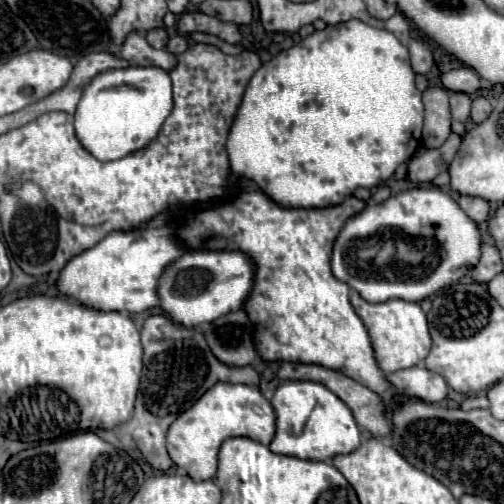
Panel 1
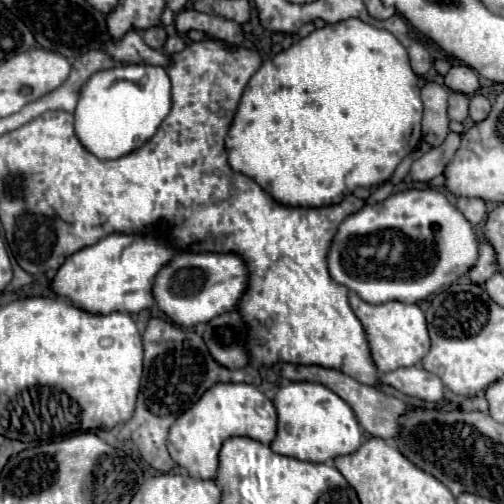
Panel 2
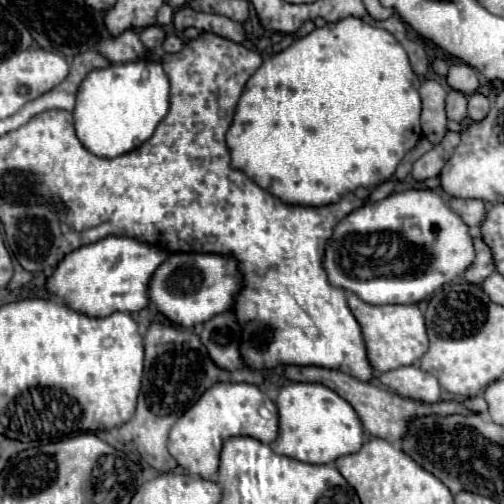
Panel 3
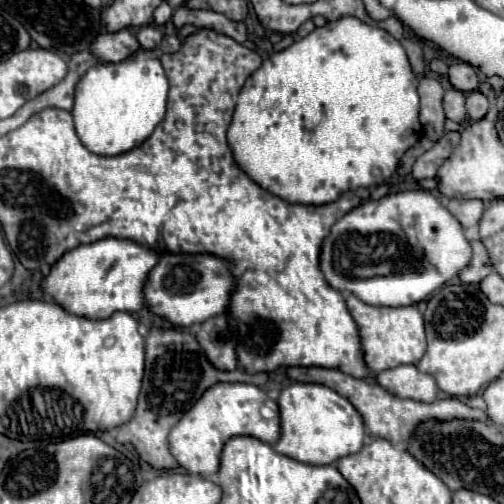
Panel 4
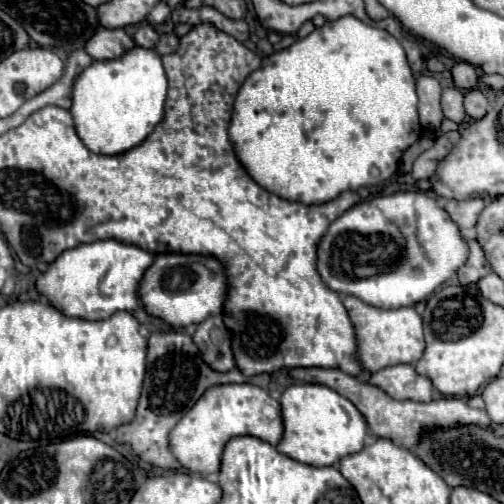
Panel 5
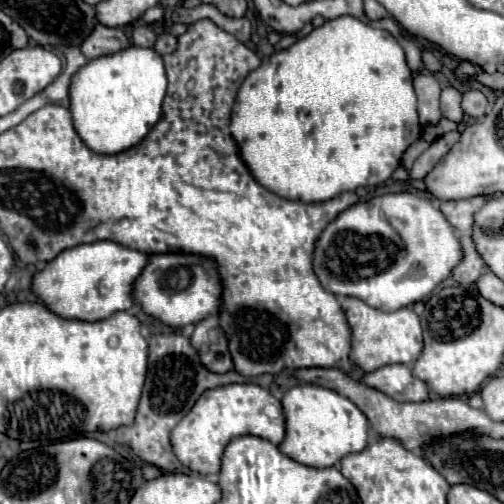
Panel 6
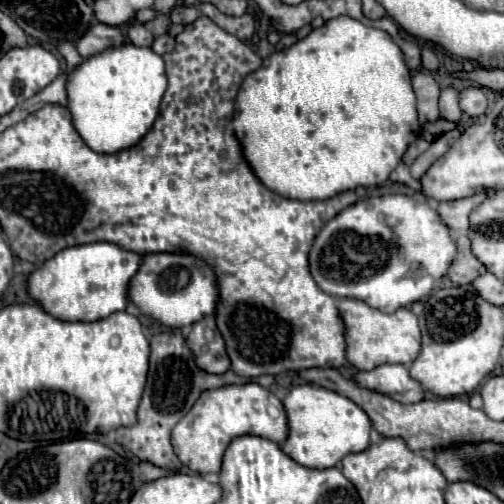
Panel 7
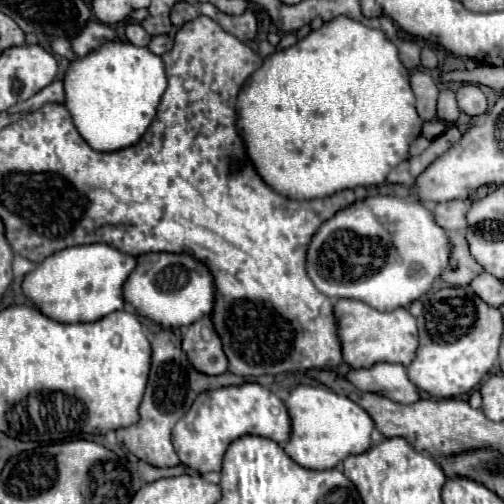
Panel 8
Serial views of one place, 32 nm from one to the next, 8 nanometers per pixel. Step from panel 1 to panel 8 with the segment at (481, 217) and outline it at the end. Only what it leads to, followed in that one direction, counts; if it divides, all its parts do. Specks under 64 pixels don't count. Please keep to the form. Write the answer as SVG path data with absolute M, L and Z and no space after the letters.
M476 192L476 196L470 200L450 200L450 202L436 204L432 208L432 214L436 216L436 224L440 224L440 228L444 228L446 232L464 232L466 210L468 210L470 202L480 196L482 196L482 192Z

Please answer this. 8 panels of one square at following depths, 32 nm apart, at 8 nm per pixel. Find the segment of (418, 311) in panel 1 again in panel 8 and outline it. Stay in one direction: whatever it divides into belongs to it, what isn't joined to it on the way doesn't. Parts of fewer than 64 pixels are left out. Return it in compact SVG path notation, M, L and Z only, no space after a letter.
M336 300L334 316L342 360L352 368L370 368L378 362L396 362L408 366L414 360L418 348L418 328L416 318L406 308L380 312L358 300Z

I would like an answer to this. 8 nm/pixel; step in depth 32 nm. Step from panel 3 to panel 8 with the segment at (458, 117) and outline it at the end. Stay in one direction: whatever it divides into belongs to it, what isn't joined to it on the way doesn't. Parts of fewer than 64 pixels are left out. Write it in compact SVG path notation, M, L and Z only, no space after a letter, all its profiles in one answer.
M442 90L438 96L438 106L436 106L436 116L446 122L446 124L454 124L458 120L458 104L456 104L456 94L450 90Z

